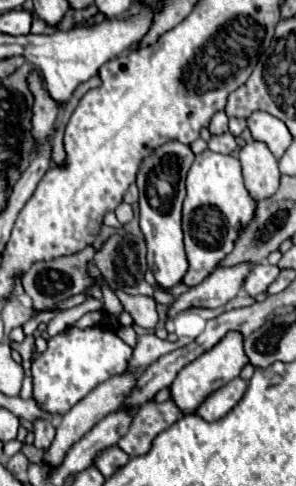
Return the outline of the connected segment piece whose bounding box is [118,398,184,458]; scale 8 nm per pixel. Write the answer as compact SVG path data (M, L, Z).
M174 400L166 402L146 402L140 406L132 418L130 430L124 438L120 438L118 448L124 450L128 456L142 456L152 448L152 440L166 428L170 428L176 420L180 420L184 412L176 408Z

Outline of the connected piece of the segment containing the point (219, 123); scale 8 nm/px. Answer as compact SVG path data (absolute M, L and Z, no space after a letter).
M226 112L214 114L208 130L210 130L210 134L224 134L224 132L228 132L228 116L226 116Z

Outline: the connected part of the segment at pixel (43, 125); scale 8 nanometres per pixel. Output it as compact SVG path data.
M34 72L28 78L28 86L36 98L34 102L34 116L32 116L32 134L38 142L46 140L50 134L54 134L54 124L58 116L58 104L48 96L44 82L38 72Z

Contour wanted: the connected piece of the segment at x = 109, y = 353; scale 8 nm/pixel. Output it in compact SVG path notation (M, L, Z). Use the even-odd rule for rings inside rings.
M72 326L46 338L46 342L46 350L32 362L32 398L48 414L66 414L98 384L124 372L132 358L132 348L106 326L90 326L84 330Z

